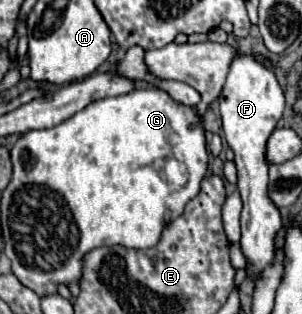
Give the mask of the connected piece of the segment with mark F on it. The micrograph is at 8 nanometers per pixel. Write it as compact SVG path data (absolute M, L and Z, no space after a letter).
M244 54L236 56L224 90L218 98L222 122L224 122L224 138L228 146L236 154L238 166L238 190L242 194L244 210L242 210L242 252L248 258L248 272L258 278L260 272L274 260L274 236L282 226L282 218L274 202L266 194L268 186L268 162L266 162L266 140L276 128L278 120L284 112L284 92L276 80L276 74L268 70L254 56Z

